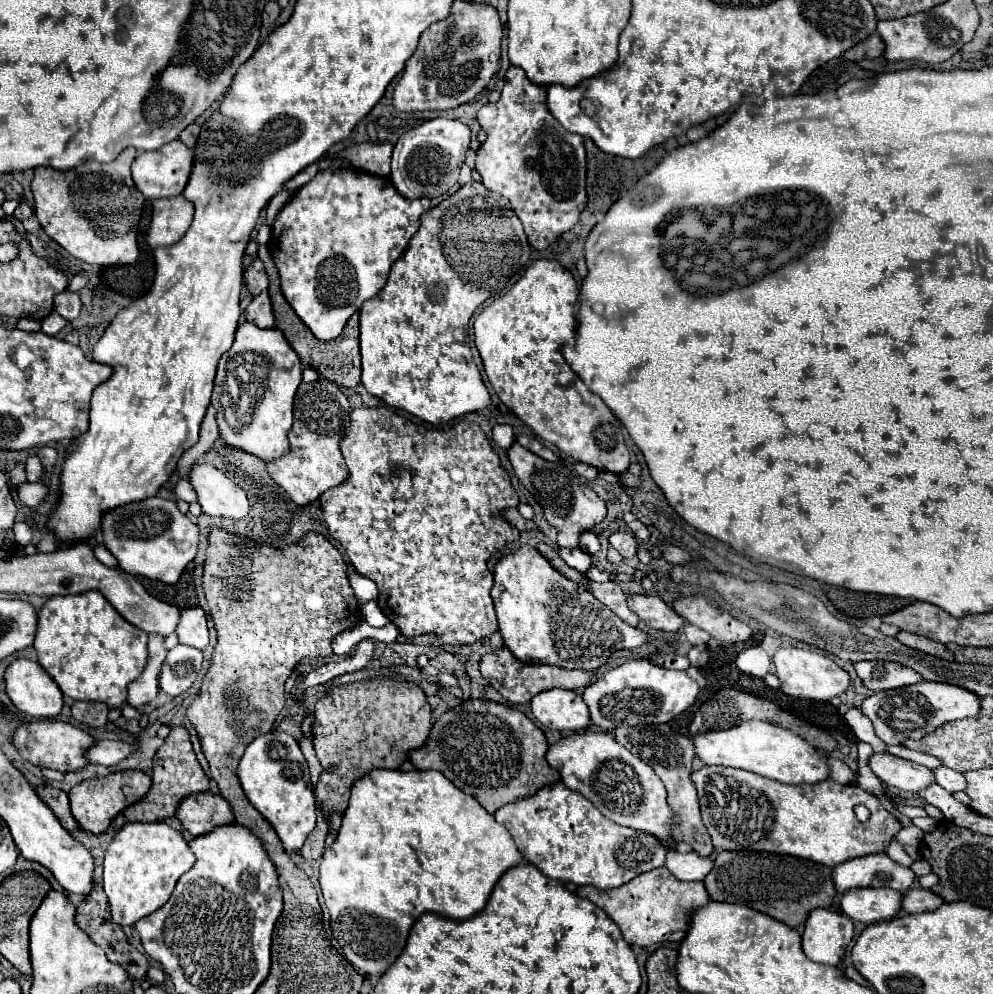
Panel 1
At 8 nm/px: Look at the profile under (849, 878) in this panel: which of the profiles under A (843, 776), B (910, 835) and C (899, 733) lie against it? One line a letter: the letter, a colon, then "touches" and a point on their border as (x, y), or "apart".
A: apart
B: apart
C: apart

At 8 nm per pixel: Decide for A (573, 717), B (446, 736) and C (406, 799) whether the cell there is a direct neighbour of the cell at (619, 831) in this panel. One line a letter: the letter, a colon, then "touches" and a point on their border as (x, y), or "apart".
A: apart
B: touches (526, 797)
C: touches (510, 836)

